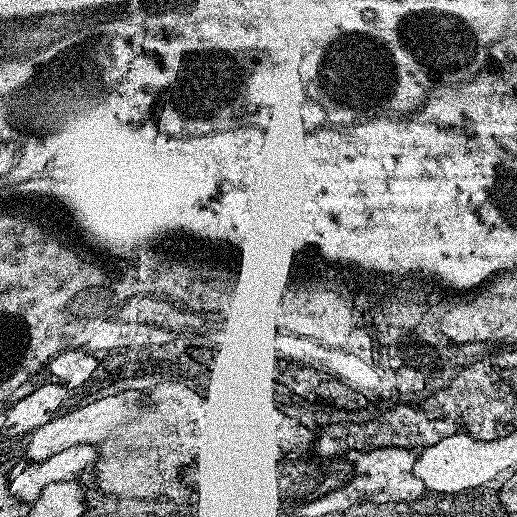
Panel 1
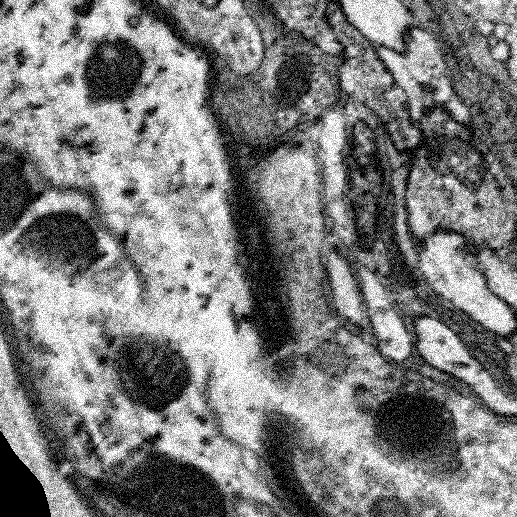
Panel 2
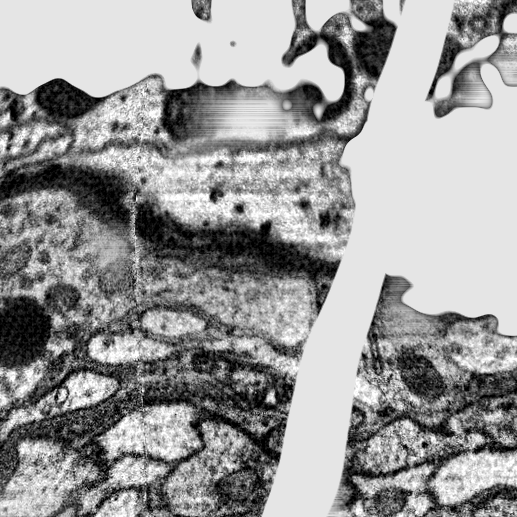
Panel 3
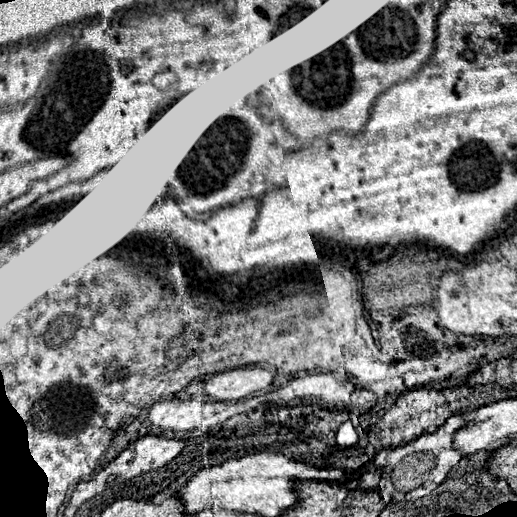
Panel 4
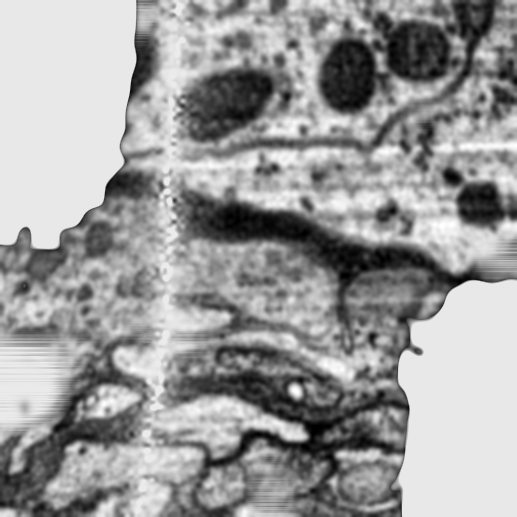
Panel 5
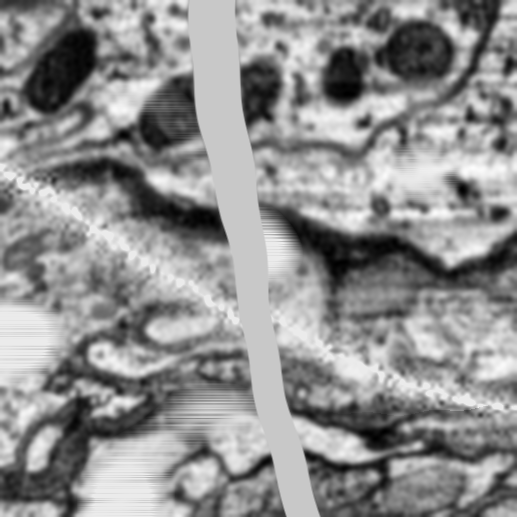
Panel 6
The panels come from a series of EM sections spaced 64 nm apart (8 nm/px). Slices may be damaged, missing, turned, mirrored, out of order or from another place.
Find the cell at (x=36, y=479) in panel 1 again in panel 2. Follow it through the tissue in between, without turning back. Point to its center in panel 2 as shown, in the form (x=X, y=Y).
(x=502, y=278)

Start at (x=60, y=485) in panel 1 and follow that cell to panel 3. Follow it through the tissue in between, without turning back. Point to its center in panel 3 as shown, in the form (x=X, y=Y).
(x=120, y=509)

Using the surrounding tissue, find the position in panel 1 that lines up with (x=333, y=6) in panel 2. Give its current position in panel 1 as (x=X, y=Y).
(x=480, y=425)

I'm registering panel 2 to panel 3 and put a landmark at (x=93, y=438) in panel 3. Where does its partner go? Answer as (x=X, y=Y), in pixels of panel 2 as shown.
(x=479, y=317)

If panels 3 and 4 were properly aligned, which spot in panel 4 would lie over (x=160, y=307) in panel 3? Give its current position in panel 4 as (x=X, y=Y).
(x=222, y=374)

